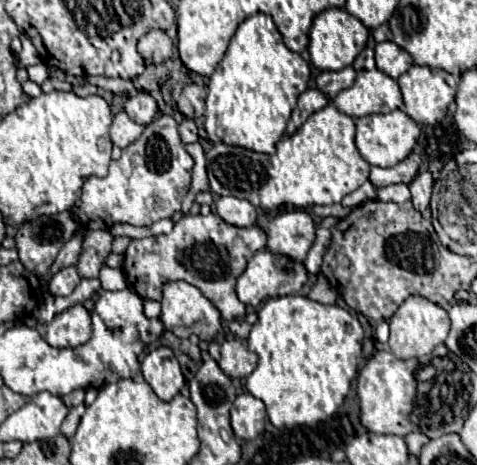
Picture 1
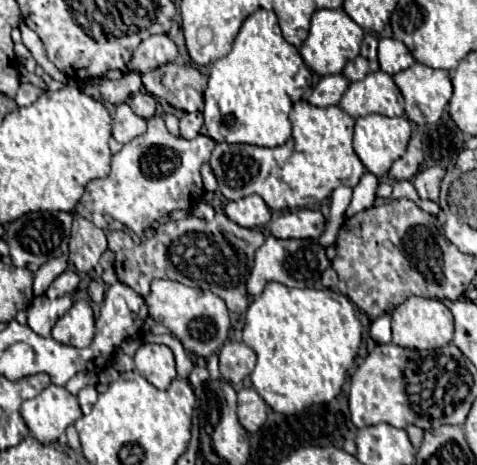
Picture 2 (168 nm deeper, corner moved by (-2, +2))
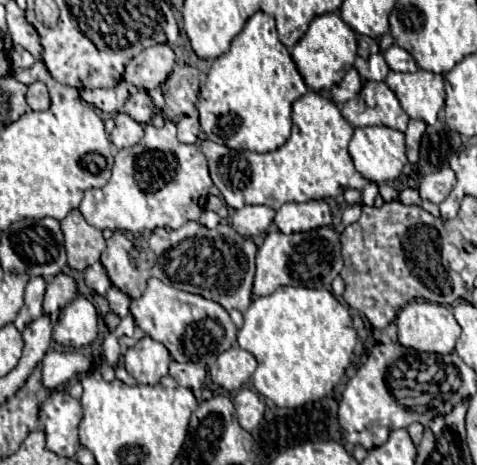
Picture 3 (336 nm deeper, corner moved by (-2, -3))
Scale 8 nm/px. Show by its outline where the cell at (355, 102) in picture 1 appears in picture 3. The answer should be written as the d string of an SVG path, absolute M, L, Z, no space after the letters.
M366 81L354 99L340 105L340 111L352 127L384 125L406 131L408 125L408 115L400 107L396 95L386 83L378 81Z

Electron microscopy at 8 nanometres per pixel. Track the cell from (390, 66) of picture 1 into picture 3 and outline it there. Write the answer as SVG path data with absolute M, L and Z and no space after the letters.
M392 45L388 51L384 51L384 59L386 59L386 63L390 65L392 71L408 71L408 73L418 71L414 57L398 45Z

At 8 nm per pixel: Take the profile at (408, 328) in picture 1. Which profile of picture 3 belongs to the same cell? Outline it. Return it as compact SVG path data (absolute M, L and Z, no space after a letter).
M412 301L408 303L396 317L398 325L398 341L404 347L412 347L416 351L426 351L426 353L452 353L456 339L460 337L460 325L456 323L452 311L448 307L442 307L438 303L428 303L428 301Z

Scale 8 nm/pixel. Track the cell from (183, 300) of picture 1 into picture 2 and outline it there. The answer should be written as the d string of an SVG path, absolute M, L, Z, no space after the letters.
M156 280L152 282L152 292L146 298L150 316L156 322L162 322L174 332L174 336L184 344L186 350L192 350L196 356L208 358L218 352L228 338L230 330L230 312L224 300L208 290L190 288L174 280Z

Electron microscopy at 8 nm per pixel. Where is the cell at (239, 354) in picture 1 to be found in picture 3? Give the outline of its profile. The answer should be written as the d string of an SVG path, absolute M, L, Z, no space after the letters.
M232 347L218 355L216 365L210 369L212 383L226 389L226 391L238 391L254 373L256 359L252 353Z

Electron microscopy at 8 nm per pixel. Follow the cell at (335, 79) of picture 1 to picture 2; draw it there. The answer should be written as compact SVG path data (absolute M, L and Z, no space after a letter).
M358 58L358 60L354 60L354 62L348 62L348 66L342 70L342 74L344 74L348 80L352 80L352 82L360 80L366 72L368 72L368 64L366 64L364 58Z

